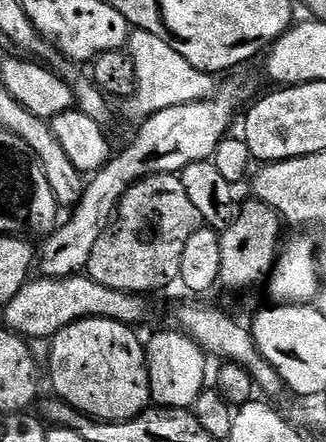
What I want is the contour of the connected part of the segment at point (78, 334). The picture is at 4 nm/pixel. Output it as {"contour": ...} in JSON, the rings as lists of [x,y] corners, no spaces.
{"contour":[[[82,318],[51,338],[46,368],[52,372],[52,390],[78,411],[99,421],[125,421],[149,408],[148,355],[135,328],[114,319]]]}

